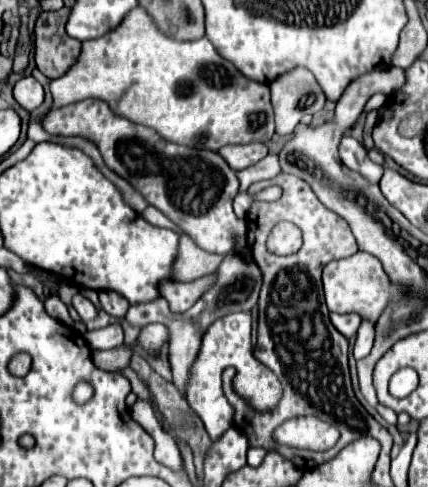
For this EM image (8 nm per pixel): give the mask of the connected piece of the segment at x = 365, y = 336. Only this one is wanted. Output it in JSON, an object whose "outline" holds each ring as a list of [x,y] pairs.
{"outline":[[[363,322],[363,324],[359,326],[357,340],[355,340],[355,348],[353,348],[353,356],[355,356],[355,360],[361,360],[361,358],[365,358],[365,356],[371,352],[373,338],[375,338],[373,324],[369,324],[369,322]]]}

